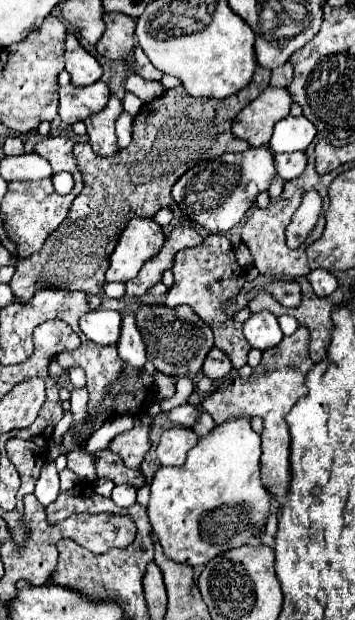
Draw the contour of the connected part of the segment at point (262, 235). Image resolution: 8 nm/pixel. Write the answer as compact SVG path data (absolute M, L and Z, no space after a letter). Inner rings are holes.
M314 143L306 149L308 153L308 165L304 169L304 173L292 181L286 181L284 183L284 189L282 189L282 195L278 199L270 199L268 207L266 209L260 209L260 207L254 207L242 227L242 241L248 245L248 249L252 251L252 257L254 257L254 267L264 273L264 275L288 275L288 277L300 277L300 275L308 275L310 273L310 267L308 267L308 261L306 261L306 247L308 245L300 245L298 249L288 249L286 247L286 237L284 237L284 231L290 223L290 217L294 215L294 211L298 209L300 205L300 199L306 191L310 189L316 189L320 193L320 197L324 199L322 203L322 211L328 207L328 185L330 181L334 179L334 175L318 175L314 171Z

